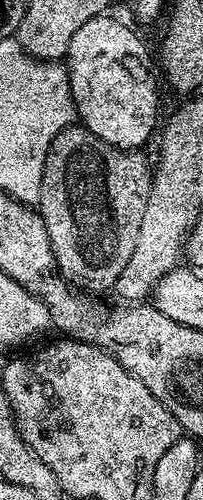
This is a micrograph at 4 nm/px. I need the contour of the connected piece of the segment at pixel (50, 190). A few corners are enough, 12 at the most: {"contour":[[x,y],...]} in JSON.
{"contour":[[58,136],[40,215],[71,289],[109,293],[136,250],[151,165]]}

